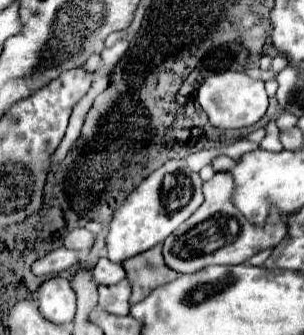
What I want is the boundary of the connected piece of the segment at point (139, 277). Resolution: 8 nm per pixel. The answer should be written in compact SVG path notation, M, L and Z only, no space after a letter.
M161 245L153 247L151 251L145 251L141 255L135 255L131 259L125 259L121 265L127 273L127 281L133 287L133 293L131 293L131 303L133 305L143 301L155 287L159 287L163 283L169 283L169 281L179 277L179 273L171 271L163 263Z

